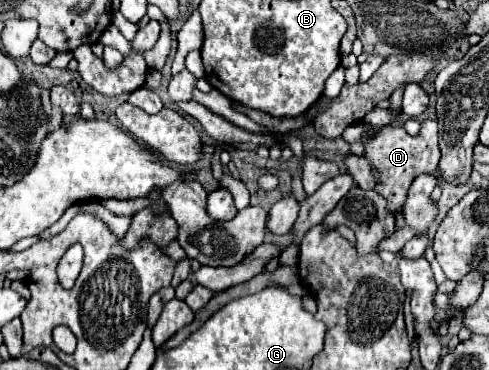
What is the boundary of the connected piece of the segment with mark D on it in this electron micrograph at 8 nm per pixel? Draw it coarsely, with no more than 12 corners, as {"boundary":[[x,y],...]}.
{"boundary":[[438,123],[382,127],[346,169],[394,213],[440,159]]}

